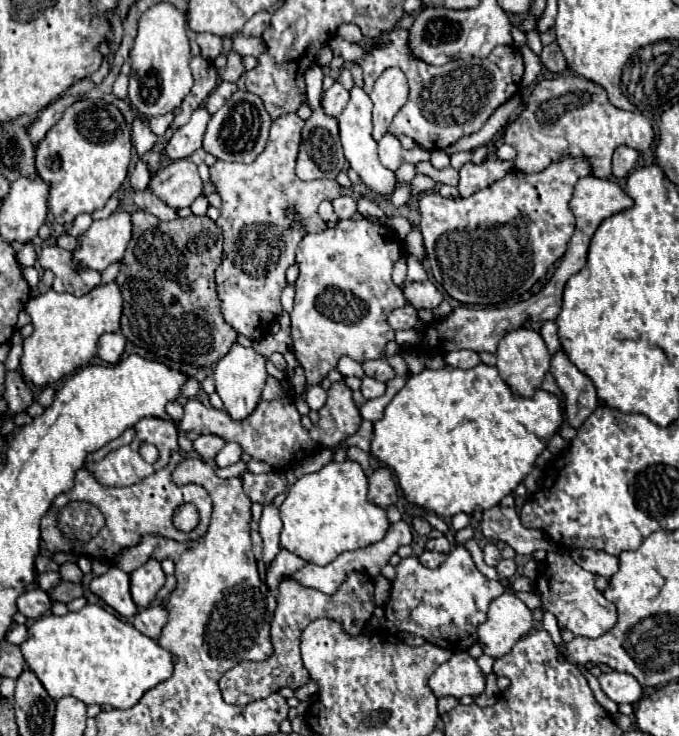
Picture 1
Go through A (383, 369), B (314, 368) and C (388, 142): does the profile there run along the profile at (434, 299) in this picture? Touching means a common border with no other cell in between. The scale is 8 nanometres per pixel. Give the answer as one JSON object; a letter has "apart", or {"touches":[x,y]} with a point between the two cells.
{"A":"apart","B":{"touches":[404,295]},"C":"apart"}

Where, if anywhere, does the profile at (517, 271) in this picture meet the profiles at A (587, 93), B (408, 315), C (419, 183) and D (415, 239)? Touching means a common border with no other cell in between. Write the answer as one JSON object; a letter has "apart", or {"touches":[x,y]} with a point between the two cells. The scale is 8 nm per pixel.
{"A":{"touches":[555,160]},"B":"apart","C":{"touches":[420,195]},"D":{"touches":[423,242]}}

